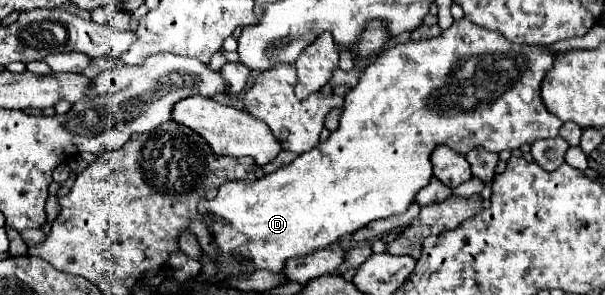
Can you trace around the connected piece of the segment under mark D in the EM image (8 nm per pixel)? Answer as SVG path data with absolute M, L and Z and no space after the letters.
M461 18L457 22L453 22L451 28L443 30L437 38L429 38L429 40L419 40L419 42L405 42L405 44L397 44L389 50L385 50L379 60L375 60L359 78L357 86L345 96L345 106L343 106L343 116L339 122L339 128L335 132L331 132L331 136L323 142L317 144L315 150L309 150L301 156L297 156L291 164L281 166L279 170L275 170L269 176L261 176L259 180L253 182L245 182L245 180L229 180L219 188L219 194L215 200L205 200L201 202L199 210L201 212L209 212L215 216L221 216L227 224L219 224L219 222L207 222L211 228L211 234L215 236L215 242L221 248L221 258L219 264L215 266L205 254L201 258L203 264L203 272L207 276L217 276L221 278L223 274L227 276L237 276L237 274L245 274L245 272L253 272L257 268L267 268L271 272L281 272L285 260L289 258L297 258L297 256L307 256L313 254L315 250L321 250L325 246L331 246L333 242L337 242L339 238L343 238L345 234L353 234L355 230L367 226L373 220L381 220L381 218L389 218L395 214L403 214L415 200L415 194L425 188L431 178L433 178L433 166L431 166L431 154L437 146L449 146L451 150L457 150L461 154L471 152L473 148L483 148L489 152L503 152L503 150L515 150L521 148L523 144L533 144L539 138L555 138L559 134L561 128L561 120L555 118L543 104L541 100L541 82L545 78L545 72L551 70L551 66L555 64L555 58L559 56L557 50L549 50L549 46L537 46L537 44L517 44L507 40L501 32L495 30L485 30L479 26L473 26L469 20Z

